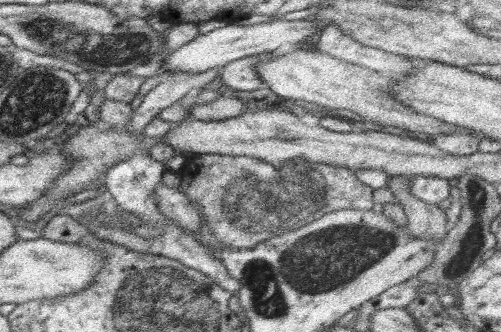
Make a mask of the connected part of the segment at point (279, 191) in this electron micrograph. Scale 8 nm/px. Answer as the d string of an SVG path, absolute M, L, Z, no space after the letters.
M193 153L188 155L185 167L178 174L178 188L190 201L201 206L214 237L238 250L252 250L256 243L285 234L288 230L310 225L310 222L319 220L328 212L371 210L375 204L373 189L362 183L354 170L330 166L326 162L309 162L302 157L293 158L277 168L263 160L246 156Z

